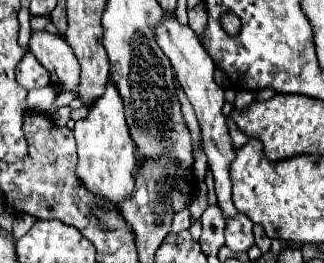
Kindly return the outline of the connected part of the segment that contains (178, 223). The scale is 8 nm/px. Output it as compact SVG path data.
M186 208L184 212L180 210L180 212L174 216L172 232L174 232L174 234L178 234L178 232L182 232L182 230L188 230L188 226L190 226L190 210Z

